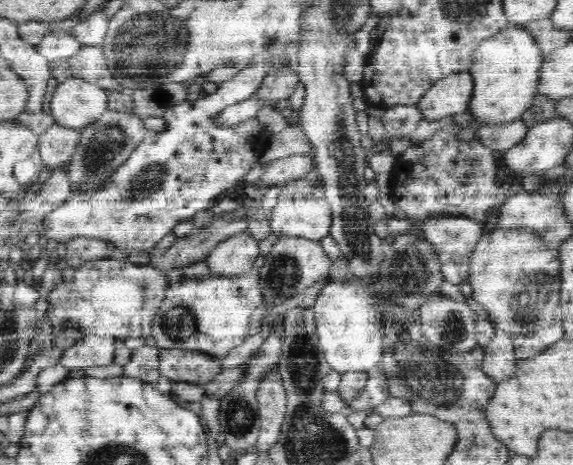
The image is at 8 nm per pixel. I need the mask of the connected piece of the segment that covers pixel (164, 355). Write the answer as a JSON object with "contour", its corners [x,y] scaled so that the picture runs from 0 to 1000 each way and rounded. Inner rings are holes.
{"contour":[[[279,751],[277,789],[297,819],[326,822],[356,832],[394,796],[389,768],[361,759]]]}

